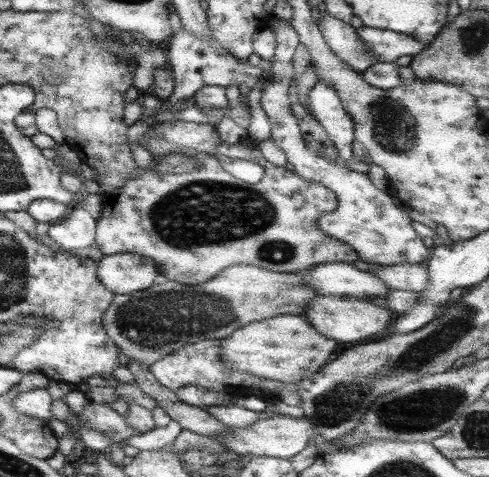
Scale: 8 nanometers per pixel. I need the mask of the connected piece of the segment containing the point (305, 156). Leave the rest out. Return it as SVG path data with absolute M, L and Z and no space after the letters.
M272 18L267 26L274 33L275 49L270 63L270 79L267 79L260 93L260 106L270 123L270 137L285 154L292 172L303 181L326 187L335 194L336 206L330 212L318 215L315 225L321 233L346 243L363 263L377 266L425 264L429 259L429 251L411 227L409 216L401 207L393 204L388 190L375 188L365 173L351 171L341 162L331 162L306 148L297 120L290 110L289 89L294 86L292 55L298 37L286 23Z

